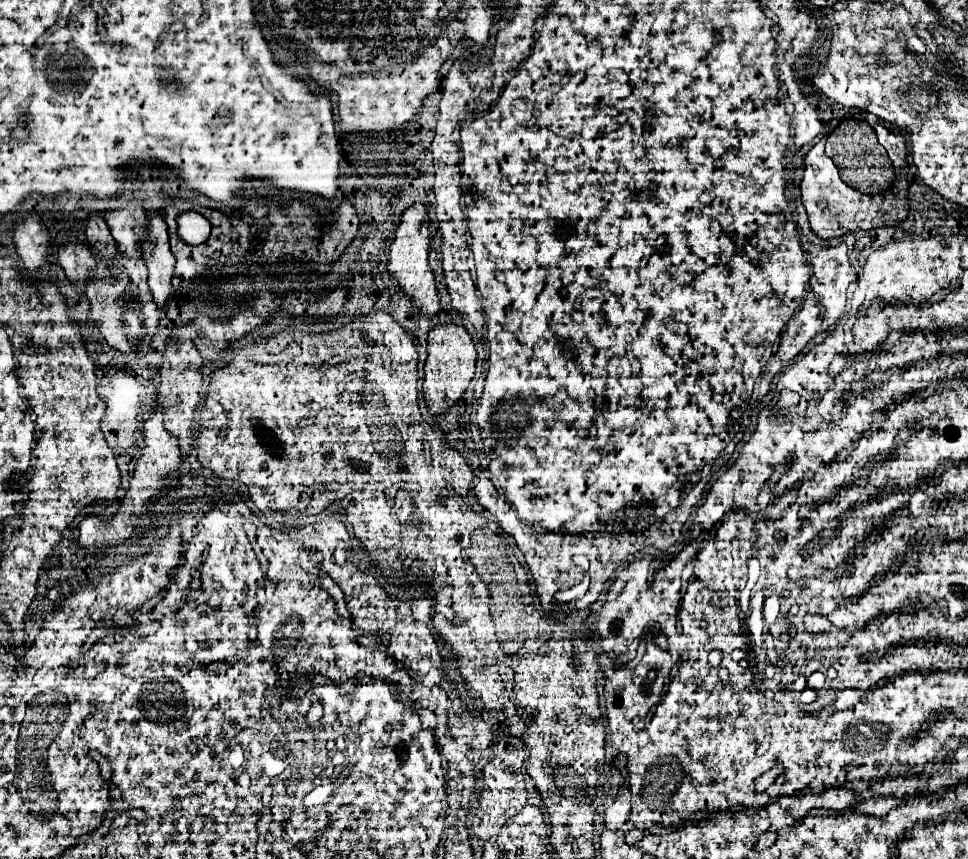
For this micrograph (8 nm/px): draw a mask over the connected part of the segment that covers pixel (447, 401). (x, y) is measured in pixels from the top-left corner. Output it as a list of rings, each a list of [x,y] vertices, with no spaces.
[[[439,323],[429,331],[429,355],[425,361],[425,381],[423,393],[429,405],[429,413],[437,415],[447,411],[455,401],[459,401],[475,373],[475,343],[463,325]]]

